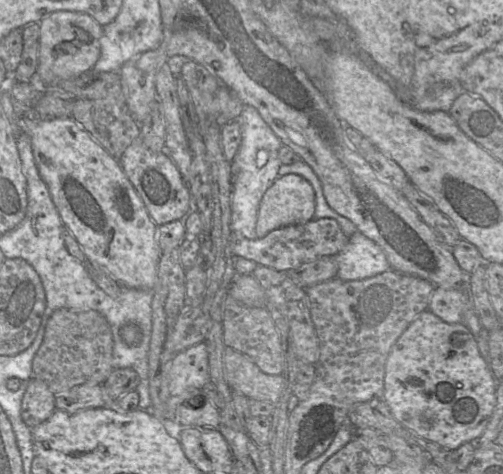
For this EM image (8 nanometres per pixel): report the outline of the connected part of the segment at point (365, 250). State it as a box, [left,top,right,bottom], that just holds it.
[336,230,392,281]

